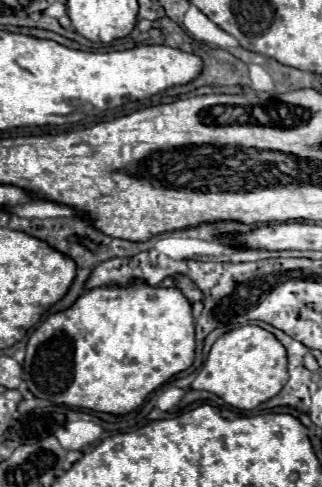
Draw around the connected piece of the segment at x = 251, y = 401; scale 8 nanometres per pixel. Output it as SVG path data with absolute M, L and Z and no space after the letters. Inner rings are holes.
M244 325L244 327L238 327L238 329L222 335L212 345L204 367L200 369L200 373L196 375L196 379L190 387L216 393L218 397L222 397L226 403L230 403L236 409L256 409L260 403L272 399L284 387L284 383L288 381L286 369L288 369L288 361L286 361L284 345L270 331L262 329L260 325Z

